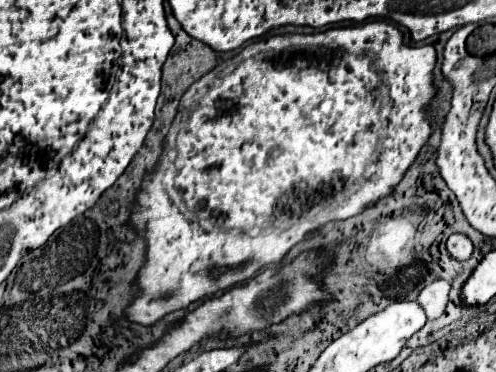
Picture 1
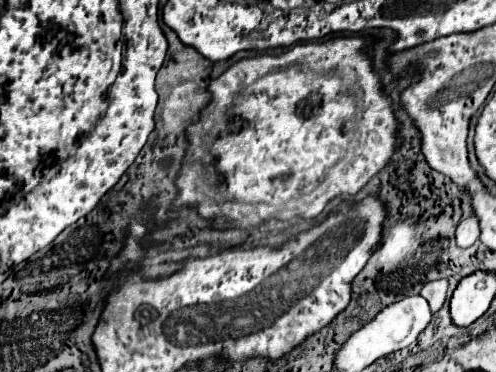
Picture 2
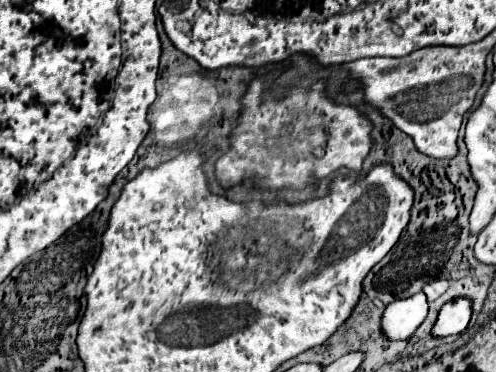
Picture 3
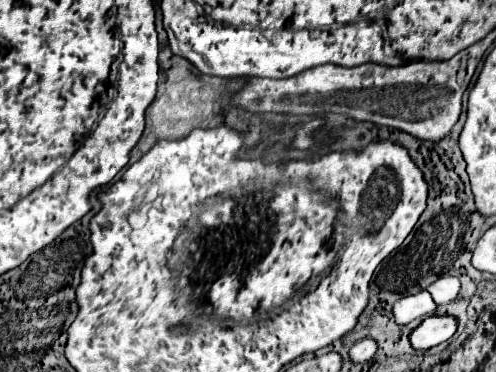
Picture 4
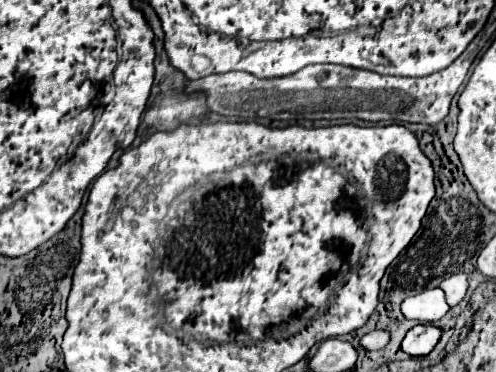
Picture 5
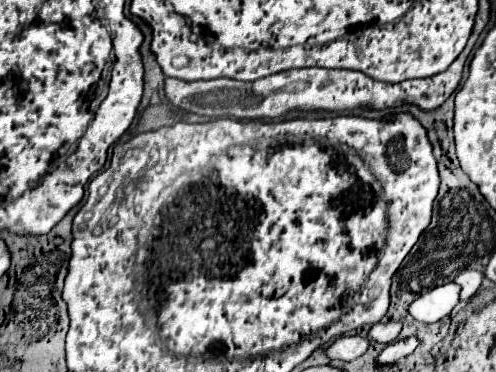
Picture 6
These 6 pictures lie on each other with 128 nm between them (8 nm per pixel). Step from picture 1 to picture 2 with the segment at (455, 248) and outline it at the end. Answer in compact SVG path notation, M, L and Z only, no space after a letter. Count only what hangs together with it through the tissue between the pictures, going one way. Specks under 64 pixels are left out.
M470 216L466 220L462 220L456 228L456 246L458 248L468 248L476 242L476 238L480 236L480 228L478 228L478 218Z

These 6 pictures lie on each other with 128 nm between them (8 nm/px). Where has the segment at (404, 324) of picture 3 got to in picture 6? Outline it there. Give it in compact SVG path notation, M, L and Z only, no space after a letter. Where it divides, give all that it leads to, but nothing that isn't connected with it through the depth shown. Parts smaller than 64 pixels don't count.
M452 282L444 286L436 286L428 290L426 294L418 296L410 306L408 312L418 322L438 322L444 316L452 312L452 308L458 304L458 292L460 288Z

